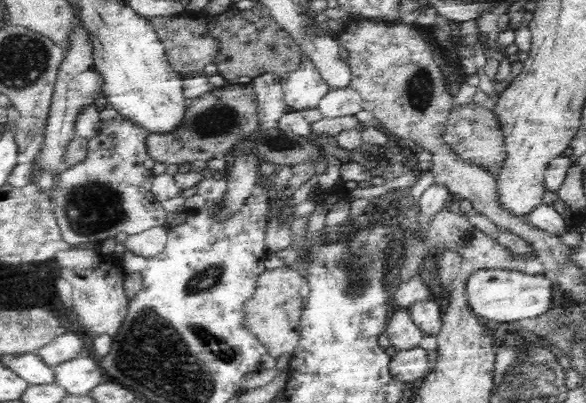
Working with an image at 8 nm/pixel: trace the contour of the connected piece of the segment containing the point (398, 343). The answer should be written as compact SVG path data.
M397 307L386 331L391 346L397 352L419 347L424 335L422 330L414 323L411 309L407 307Z

